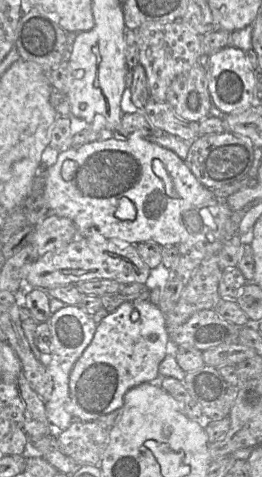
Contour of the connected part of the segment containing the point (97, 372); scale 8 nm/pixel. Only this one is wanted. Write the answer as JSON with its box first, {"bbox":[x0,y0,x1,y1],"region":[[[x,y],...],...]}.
{"bbox":[67,300,169,422],"region":[[[133,300],[122,303],[113,312],[108,313],[99,323],[92,341],[74,364],[70,373],[70,402],[67,410],[74,419],[91,422],[107,413],[119,411],[123,406],[125,394],[142,383],[157,384],[159,365],[167,355],[169,338],[165,315],[159,306],[149,300]]]}

